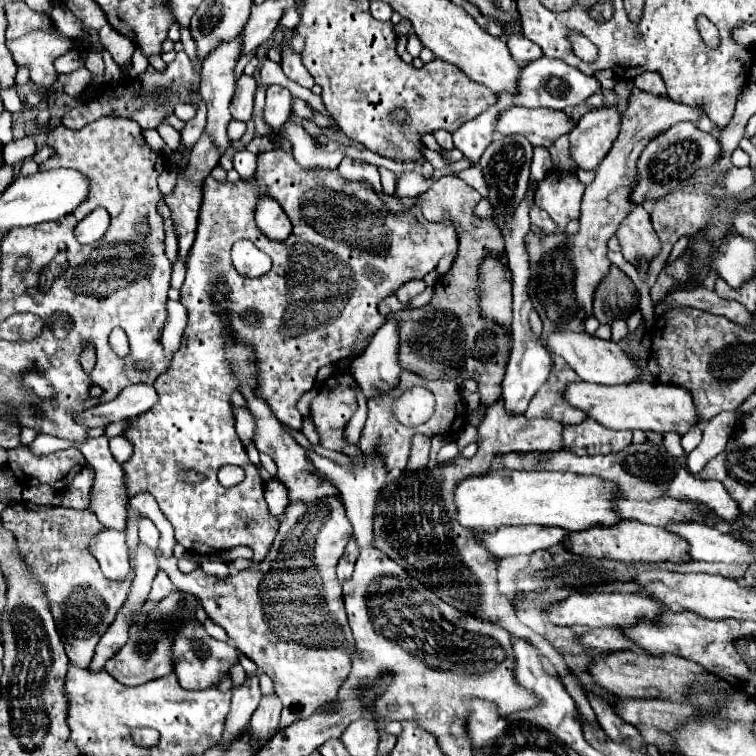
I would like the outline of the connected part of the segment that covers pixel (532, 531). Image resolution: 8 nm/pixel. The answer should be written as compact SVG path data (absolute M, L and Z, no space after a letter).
M500 527L496 533L478 533L478 539L498 557L530 555L538 549L548 549L566 539L562 527Z

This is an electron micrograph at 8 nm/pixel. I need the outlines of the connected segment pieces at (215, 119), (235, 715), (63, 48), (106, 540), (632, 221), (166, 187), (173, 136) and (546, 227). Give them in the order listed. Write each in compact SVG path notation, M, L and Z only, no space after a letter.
M238 37L230 43L222 43L222 47L218 47L218 51L210 53L210 59L206 59L206 63L202 63L202 87L200 87L200 91L202 91L202 97L206 99L206 107L208 107L208 125L204 131L214 139L220 153L224 153L228 147L226 127L232 119L228 107L230 107L230 99L234 95L234 89L236 89L236 81L234 81L236 61L238 61Z
M246 677L246 681L232 691L232 709L226 719L226 731L222 735L222 743L230 743L236 739L246 725L250 723L250 715L254 713L254 707L258 707L258 699L262 697L260 687L258 687L258 677Z
M36 31L14 41L6 41L18 67L28 67L30 81L38 85L50 85L56 79L54 61L72 48L72 39L64 35L46 35Z
M102 529L88 543L90 553L98 559L102 573L108 579L124 579L130 571L128 545L122 531Z
M636 205L634 211L624 219L624 225L618 229L616 235L622 243L622 255L626 257L626 261L648 273L652 259L662 249L662 243L652 229L650 213L642 205Z
M164 169L160 173L160 177L157 179L158 187L163 195L168 195L173 191L173 187L176 187L176 177L174 177L174 171L172 169Z
M162 123L162 125L158 127L158 133L160 133L160 137L166 141L166 145L168 145L170 149L176 149L176 147L178 147L178 143L180 143L180 133L178 133L174 127L170 127L168 123Z
M530 205L530 221L540 227L546 234L552 234L557 231L557 225L550 219L550 216L539 207Z

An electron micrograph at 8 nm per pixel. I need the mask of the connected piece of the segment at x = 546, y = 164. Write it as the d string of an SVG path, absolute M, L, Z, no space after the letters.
M536 147L534 159L532 159L532 165L530 165L530 187L534 189L548 175L550 169L552 169L550 153L544 147Z

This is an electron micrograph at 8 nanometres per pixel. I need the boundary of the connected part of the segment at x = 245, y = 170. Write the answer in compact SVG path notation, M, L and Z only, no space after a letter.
M238 151L234 155L234 169L244 179L246 179L246 175L254 175L254 171L256 171L256 155L248 153L248 151Z

